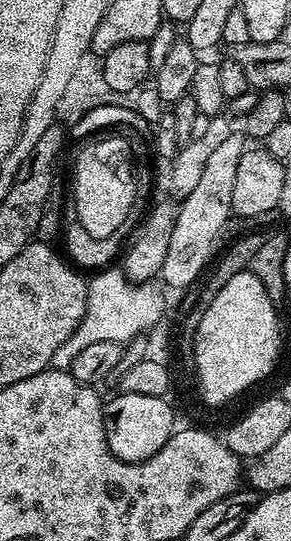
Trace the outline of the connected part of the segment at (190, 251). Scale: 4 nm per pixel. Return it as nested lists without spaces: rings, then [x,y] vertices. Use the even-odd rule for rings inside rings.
[[[230,133],[228,140],[224,140],[211,153],[196,188],[192,188],[192,192],[188,192],[181,199],[176,216],[176,228],[172,228],[172,240],[168,240],[168,256],[164,256],[161,281],[164,280],[168,285],[182,290],[185,286],[192,285],[194,281],[197,283],[211,265],[215,257],[214,241],[221,236],[226,221],[234,214],[232,191],[240,156],[245,154],[247,149],[247,139],[241,133]],[[202,269],[204,269],[203,274]]]

